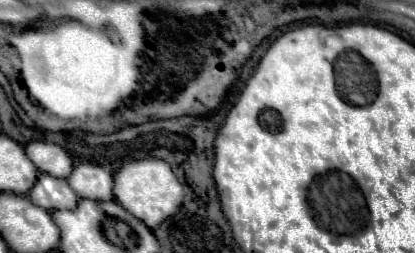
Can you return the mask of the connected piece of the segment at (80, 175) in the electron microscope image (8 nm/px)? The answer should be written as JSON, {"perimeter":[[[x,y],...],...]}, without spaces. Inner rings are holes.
{"perimeter":[[[81,163],[73,169],[73,175],[69,175],[69,185],[73,191],[91,201],[111,201],[113,199],[113,175],[105,171],[99,165],[93,163]]]}

